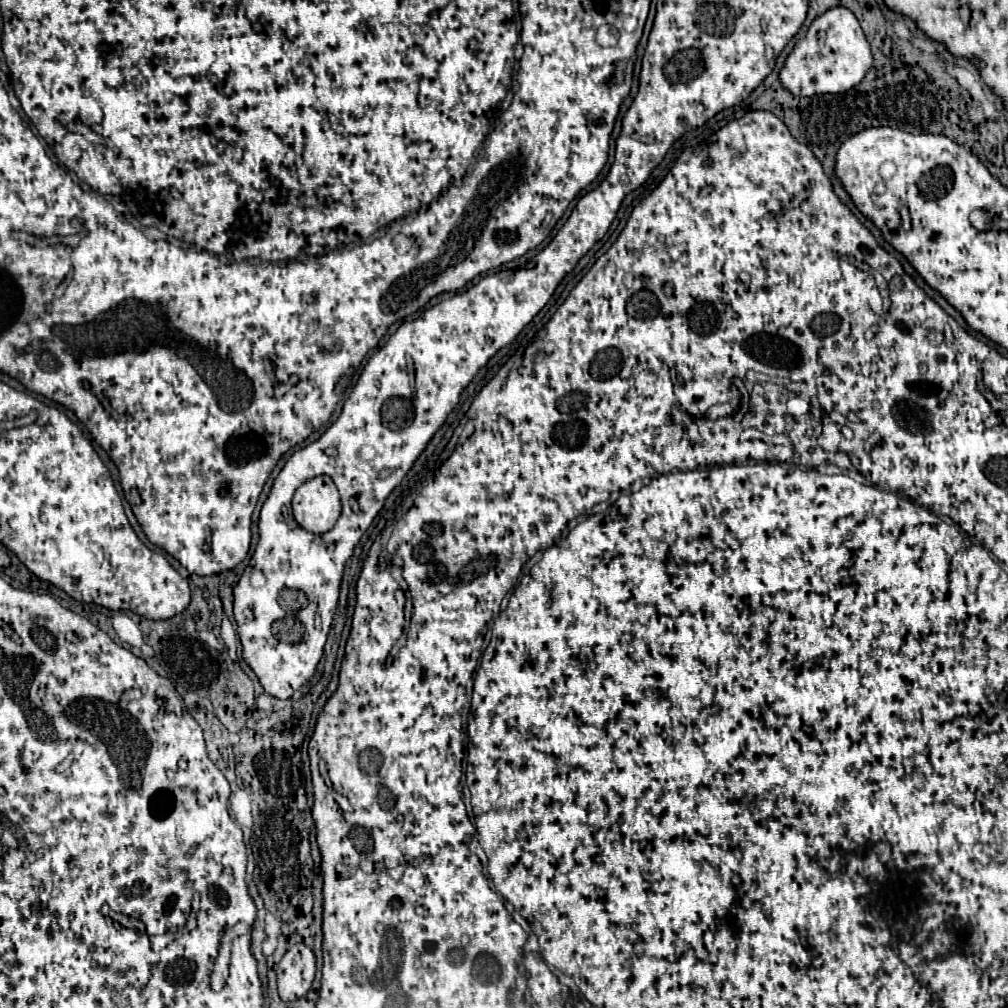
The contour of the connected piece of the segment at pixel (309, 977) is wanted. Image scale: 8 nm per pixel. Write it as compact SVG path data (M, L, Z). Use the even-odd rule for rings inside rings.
M294 944L278 964L278 994L284 1002L304 998L316 976L316 954L306 944Z

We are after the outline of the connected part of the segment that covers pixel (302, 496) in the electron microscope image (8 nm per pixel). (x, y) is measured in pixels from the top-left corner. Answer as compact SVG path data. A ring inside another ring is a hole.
M314 476L304 482L292 500L296 522L312 534L324 534L334 528L340 516L340 496L330 476Z

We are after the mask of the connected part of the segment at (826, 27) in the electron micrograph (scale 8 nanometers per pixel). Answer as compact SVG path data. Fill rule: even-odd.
M836 6L818 16L812 22L808 34L792 48L780 72L780 82L794 96L842 94L858 86L858 82L864 80L870 66L872 66L872 52L860 28L860 22L848 8ZM820 30L826 34L824 44L818 42Z

